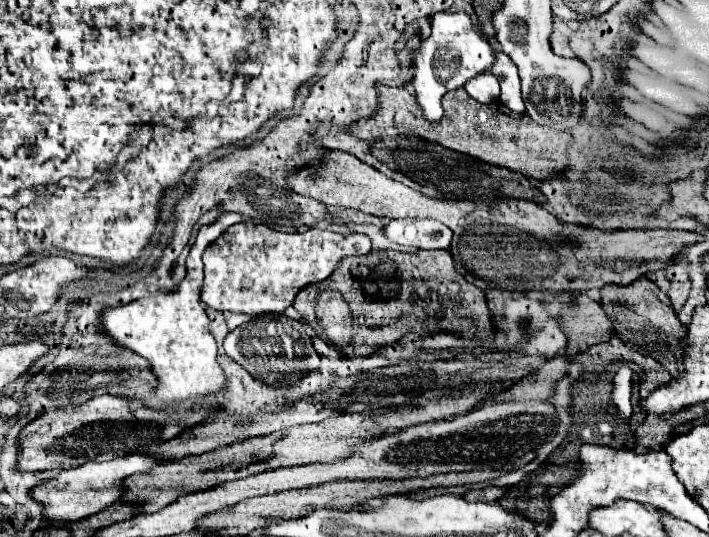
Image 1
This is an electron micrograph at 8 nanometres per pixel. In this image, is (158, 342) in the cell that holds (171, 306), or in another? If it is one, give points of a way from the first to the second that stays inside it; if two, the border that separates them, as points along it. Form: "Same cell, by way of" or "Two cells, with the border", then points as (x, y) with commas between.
Same cell, by way of (162, 324)

